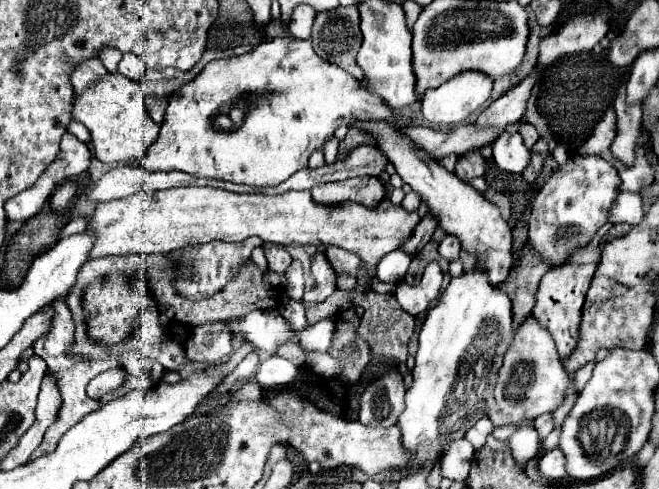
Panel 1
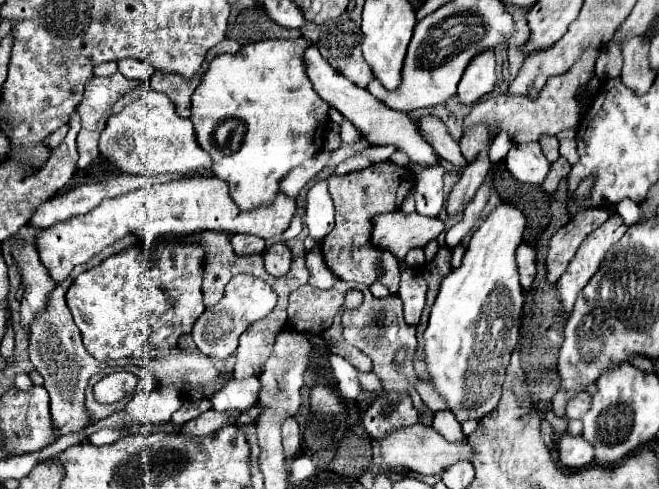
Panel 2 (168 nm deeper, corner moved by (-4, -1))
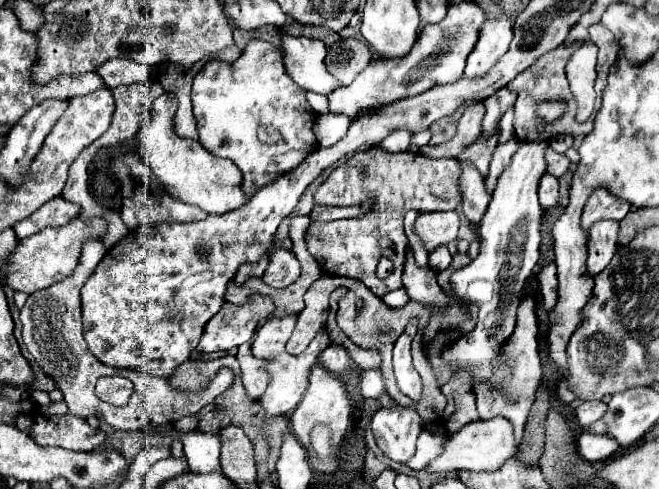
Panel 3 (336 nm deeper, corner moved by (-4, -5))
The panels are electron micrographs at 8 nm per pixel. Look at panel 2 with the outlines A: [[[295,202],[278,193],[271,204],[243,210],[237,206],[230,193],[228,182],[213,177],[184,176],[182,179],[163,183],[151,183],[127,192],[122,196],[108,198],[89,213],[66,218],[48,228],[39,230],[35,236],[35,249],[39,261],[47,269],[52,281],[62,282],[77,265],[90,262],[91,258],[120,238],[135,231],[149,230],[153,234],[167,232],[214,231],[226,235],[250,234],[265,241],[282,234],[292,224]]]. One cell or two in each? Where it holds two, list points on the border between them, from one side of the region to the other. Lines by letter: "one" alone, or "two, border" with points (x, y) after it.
A: one

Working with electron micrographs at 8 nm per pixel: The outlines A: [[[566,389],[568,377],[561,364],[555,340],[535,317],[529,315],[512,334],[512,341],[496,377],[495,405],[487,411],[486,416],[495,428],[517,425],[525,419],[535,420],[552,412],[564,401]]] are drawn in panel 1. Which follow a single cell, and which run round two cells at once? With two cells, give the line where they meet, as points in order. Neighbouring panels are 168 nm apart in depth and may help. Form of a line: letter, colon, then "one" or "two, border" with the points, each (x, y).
A: one

